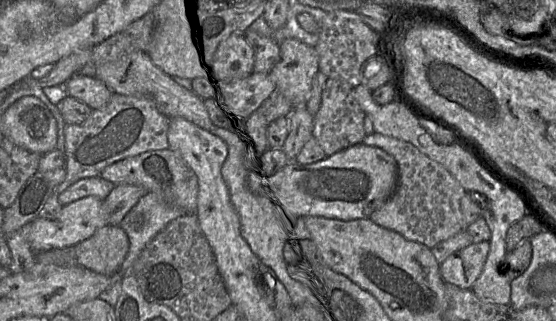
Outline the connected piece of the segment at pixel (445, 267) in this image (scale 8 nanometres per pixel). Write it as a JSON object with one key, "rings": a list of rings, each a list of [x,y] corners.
{"rings":[[[482,241],[471,243],[450,255],[440,264],[440,273],[444,282],[461,289],[472,289],[482,273],[489,250],[489,241]]]}

